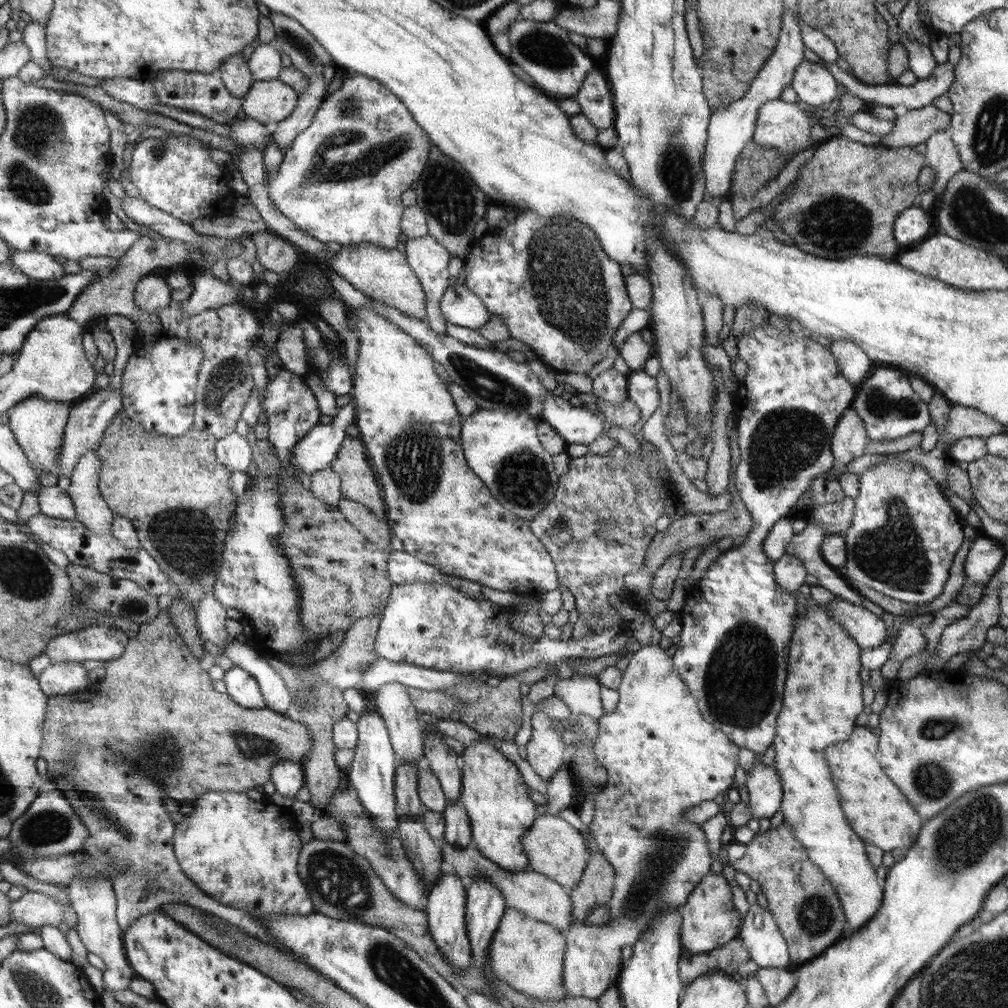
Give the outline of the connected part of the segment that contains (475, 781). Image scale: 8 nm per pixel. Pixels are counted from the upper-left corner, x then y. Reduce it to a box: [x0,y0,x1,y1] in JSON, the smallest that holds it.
[459,738,536,872]

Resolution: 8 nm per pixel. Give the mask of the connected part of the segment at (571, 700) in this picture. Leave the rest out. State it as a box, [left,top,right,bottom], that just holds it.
[556,674,603,719]

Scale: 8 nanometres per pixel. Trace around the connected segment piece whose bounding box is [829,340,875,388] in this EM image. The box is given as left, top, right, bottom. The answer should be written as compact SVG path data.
M832 341L829 350L834 355L842 375L856 388L859 387L861 382L868 379L875 367L868 355L862 351L862 348L851 341Z

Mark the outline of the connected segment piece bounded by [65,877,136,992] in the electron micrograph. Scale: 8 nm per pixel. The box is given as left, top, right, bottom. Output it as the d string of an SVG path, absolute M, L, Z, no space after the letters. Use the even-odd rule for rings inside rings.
M104 877L98 879L78 879L66 889L69 903L77 914L77 930L88 953L98 956L104 962L104 988L109 990L128 990L135 977L130 963L126 959L122 941L123 933L119 930L116 918L117 898L113 884Z

